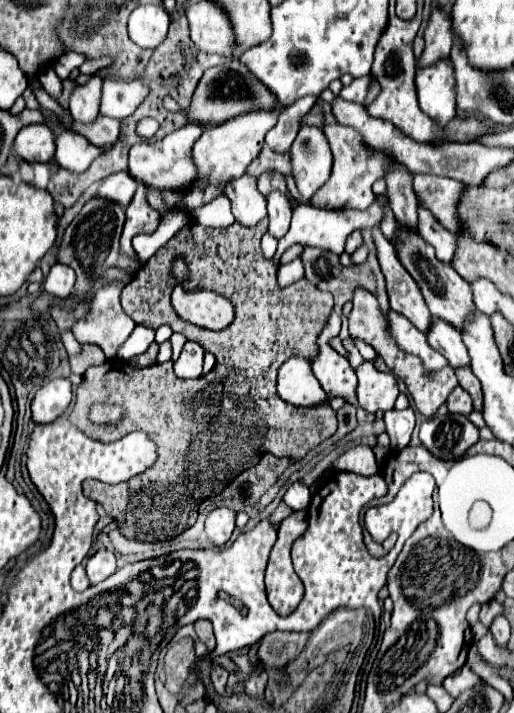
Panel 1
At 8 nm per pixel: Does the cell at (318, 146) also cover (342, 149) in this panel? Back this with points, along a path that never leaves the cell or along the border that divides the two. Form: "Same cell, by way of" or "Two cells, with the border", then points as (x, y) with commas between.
Two cells, with the border (309, 200), (328, 181), (333, 168), (333, 154), (323, 127)

